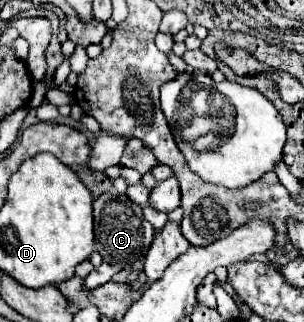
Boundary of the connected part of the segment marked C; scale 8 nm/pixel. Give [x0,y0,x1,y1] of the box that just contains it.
[83,193,155,289]

